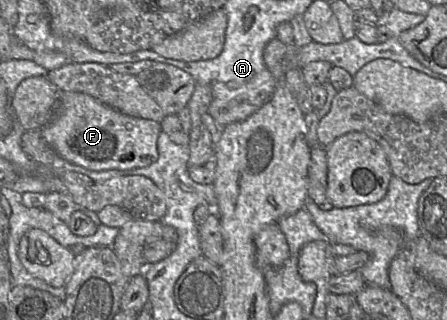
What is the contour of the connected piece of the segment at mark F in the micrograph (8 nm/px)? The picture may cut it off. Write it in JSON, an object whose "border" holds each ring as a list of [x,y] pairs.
{"border":[[[61,92],[54,118],[41,129],[47,144],[65,160],[92,171],[148,167],[158,159],[157,139],[161,123],[125,115],[79,92]]]}

